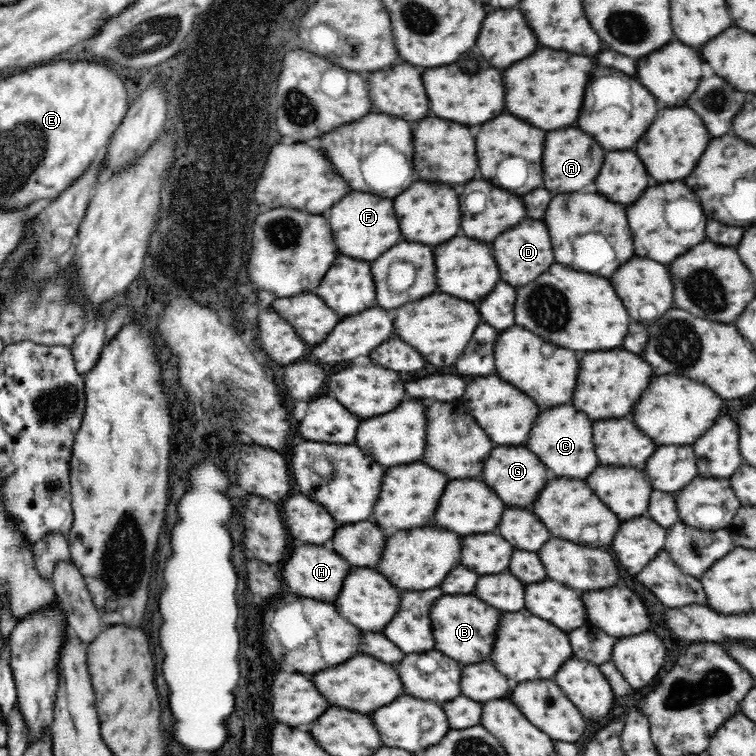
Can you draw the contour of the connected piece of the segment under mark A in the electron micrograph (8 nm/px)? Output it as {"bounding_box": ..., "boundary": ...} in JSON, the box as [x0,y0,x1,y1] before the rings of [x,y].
{"bounding_box":[544,128,604,192],"boundary":[[[564,128],[548,132],[544,142],[544,188],[552,192],[578,192],[592,184],[600,172],[604,160],[604,150],[582,130]]]}

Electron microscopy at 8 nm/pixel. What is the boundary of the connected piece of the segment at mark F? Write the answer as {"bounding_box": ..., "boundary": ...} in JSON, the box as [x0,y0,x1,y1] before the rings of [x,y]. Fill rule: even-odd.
{"bounding_box":[326,191,402,261],"boundary":[[[350,191],[326,212],[326,221],[338,252],[350,258],[366,261],[376,260],[382,252],[402,240],[398,218],[392,210],[390,198],[380,198],[378,194]]]}

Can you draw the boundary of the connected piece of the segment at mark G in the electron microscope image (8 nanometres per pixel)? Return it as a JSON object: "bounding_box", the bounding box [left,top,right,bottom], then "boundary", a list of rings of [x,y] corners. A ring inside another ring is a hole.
{"bounding_box":[482,446,548,508],"boundary":[[[498,446],[494,448],[482,468],[482,480],[502,498],[504,504],[508,506],[516,506],[516,508],[524,508],[532,502],[536,502],[540,490],[546,486],[548,482],[548,472],[546,466],[526,448],[518,448],[518,446]]]}

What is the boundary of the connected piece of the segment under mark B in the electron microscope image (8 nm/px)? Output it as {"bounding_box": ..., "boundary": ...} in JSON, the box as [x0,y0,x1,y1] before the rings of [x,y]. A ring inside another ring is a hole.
{"bounding_box":[430,594,500,662],"boundary":[[[456,594],[456,596],[442,596],[434,606],[430,608],[430,620],[432,620],[432,632],[436,638],[436,650],[442,650],[446,656],[464,662],[484,662],[490,658],[490,652],[494,648],[494,632],[498,626],[500,610],[494,610],[486,602],[478,600],[474,594]]]}

